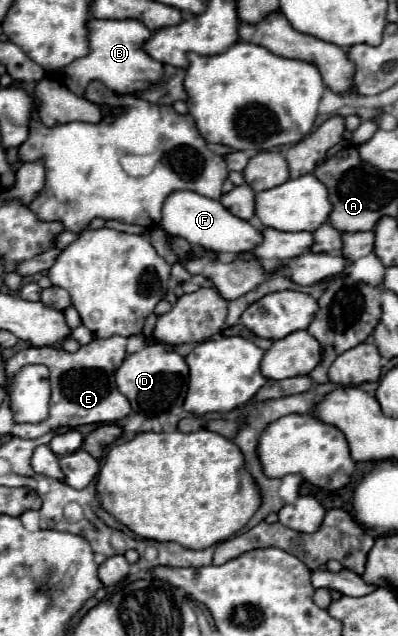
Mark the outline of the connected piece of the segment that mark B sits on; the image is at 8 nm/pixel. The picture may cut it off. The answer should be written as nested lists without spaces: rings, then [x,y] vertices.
[[[89,19],[87,21],[87,43],[89,43],[89,55],[75,59],[67,67],[59,69],[55,75],[71,93],[83,97],[85,87],[91,81],[101,81],[111,91],[119,93],[135,93],[141,87],[145,89],[149,83],[155,83],[163,75],[163,65],[151,59],[141,45],[151,37],[151,31],[143,27],[137,19],[123,19],[123,21],[111,21],[111,19]]]

